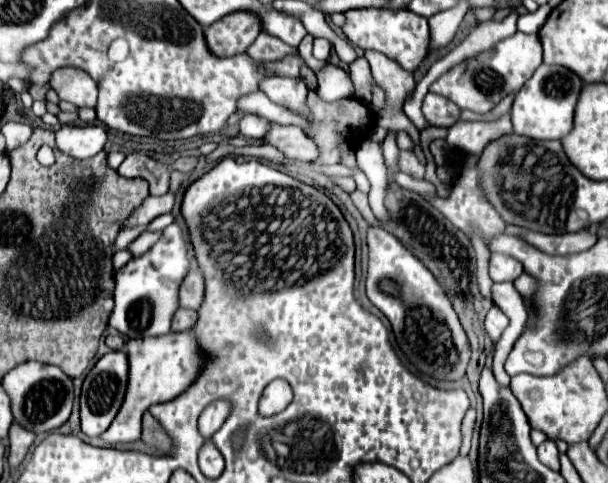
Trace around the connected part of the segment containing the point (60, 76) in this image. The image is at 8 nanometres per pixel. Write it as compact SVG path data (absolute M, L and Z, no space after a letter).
M56 69L56 73L52 73L50 87L62 101L70 101L76 107L96 107L98 103L98 83L84 69Z

